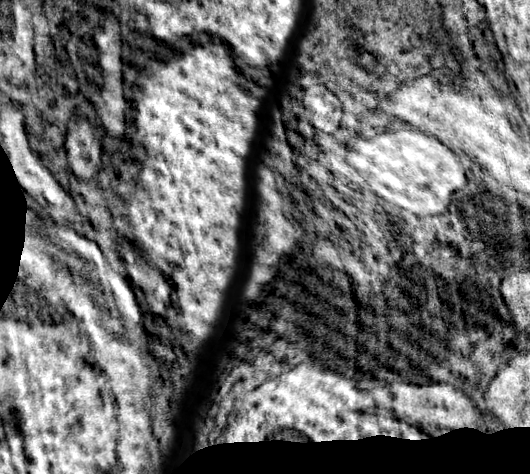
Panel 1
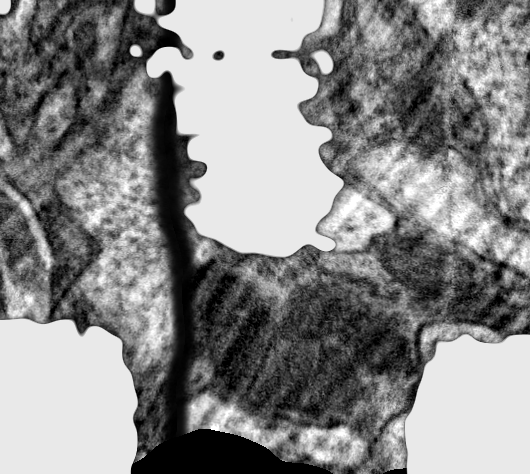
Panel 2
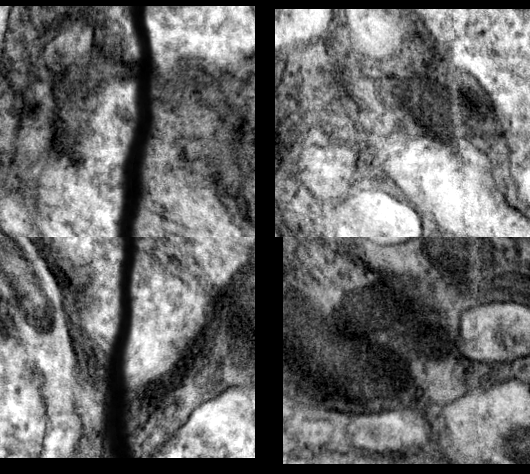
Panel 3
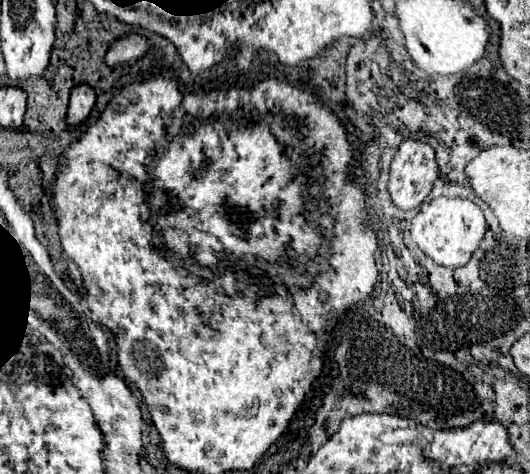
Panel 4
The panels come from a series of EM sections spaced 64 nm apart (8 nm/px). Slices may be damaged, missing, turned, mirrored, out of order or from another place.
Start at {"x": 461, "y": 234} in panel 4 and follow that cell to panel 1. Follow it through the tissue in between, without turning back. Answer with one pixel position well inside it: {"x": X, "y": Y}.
{"x": 406, "y": 170}

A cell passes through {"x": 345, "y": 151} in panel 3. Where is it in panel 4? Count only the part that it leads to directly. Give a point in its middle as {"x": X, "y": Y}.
{"x": 412, "y": 176}

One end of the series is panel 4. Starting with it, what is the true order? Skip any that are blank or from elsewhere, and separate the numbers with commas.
4, 3, 2, 1

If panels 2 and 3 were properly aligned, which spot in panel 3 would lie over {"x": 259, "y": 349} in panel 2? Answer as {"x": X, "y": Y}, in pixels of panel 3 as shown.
{"x": 304, "y": 357}

